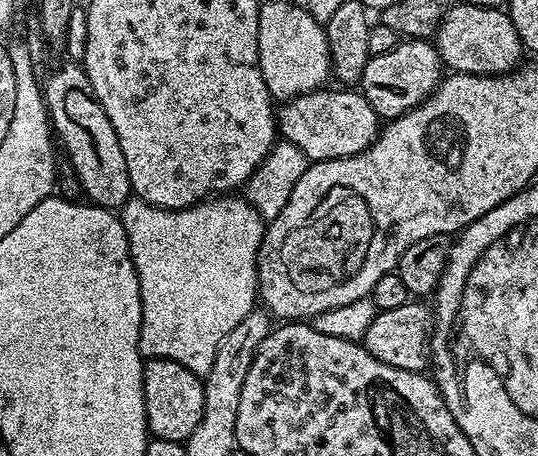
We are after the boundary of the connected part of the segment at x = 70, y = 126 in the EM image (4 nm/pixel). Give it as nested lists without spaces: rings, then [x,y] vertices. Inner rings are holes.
[[[64,61],[49,77],[48,83],[46,79],[43,89],[52,130],[59,146],[68,150],[68,159],[72,162],[70,171],[80,182],[81,192],[97,207],[123,207],[132,195],[130,173],[126,173],[126,157],[122,157],[118,133],[114,133],[110,117],[106,117],[102,105],[96,100],[83,66],[76,61]]]

